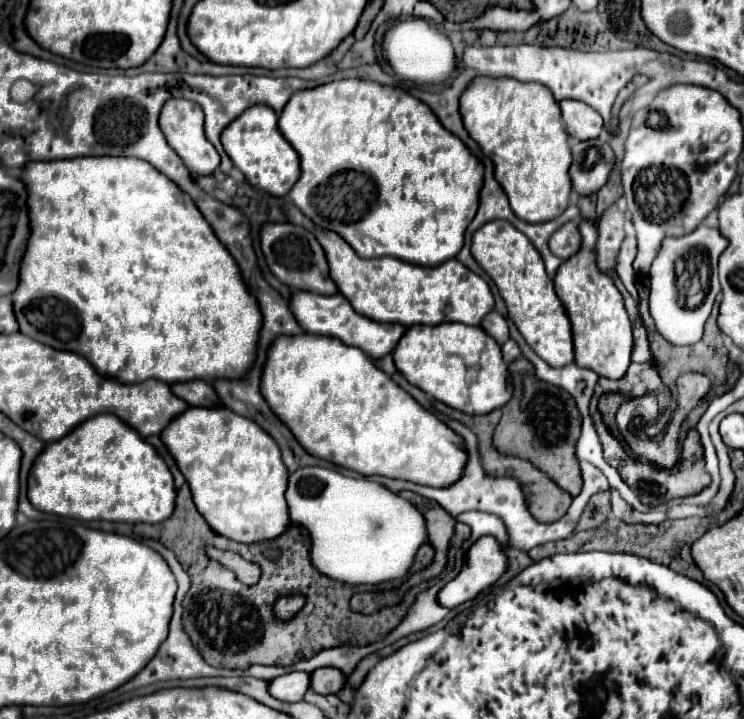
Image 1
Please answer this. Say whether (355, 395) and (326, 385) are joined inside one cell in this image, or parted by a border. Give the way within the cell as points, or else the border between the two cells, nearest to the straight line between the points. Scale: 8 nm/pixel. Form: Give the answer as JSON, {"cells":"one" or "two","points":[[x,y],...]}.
{"cells":"one","points":[[341,388]]}

